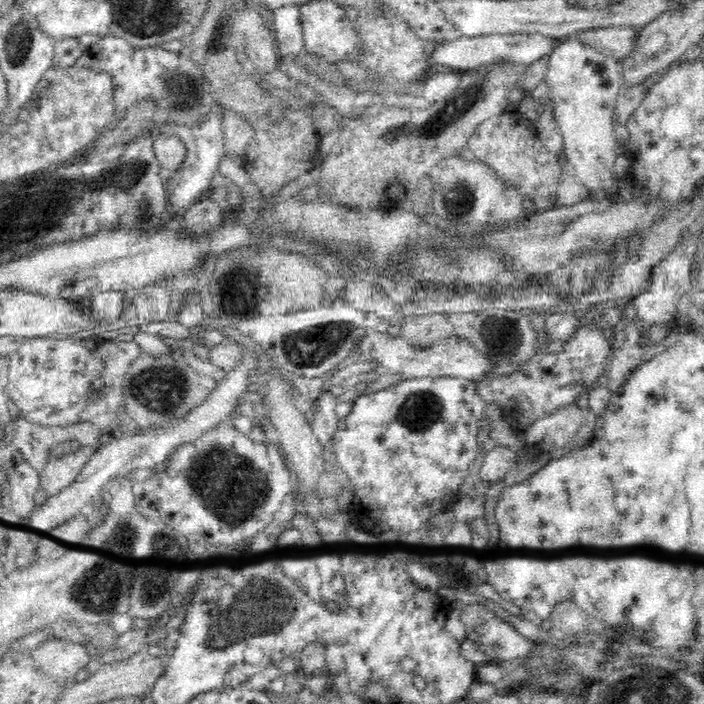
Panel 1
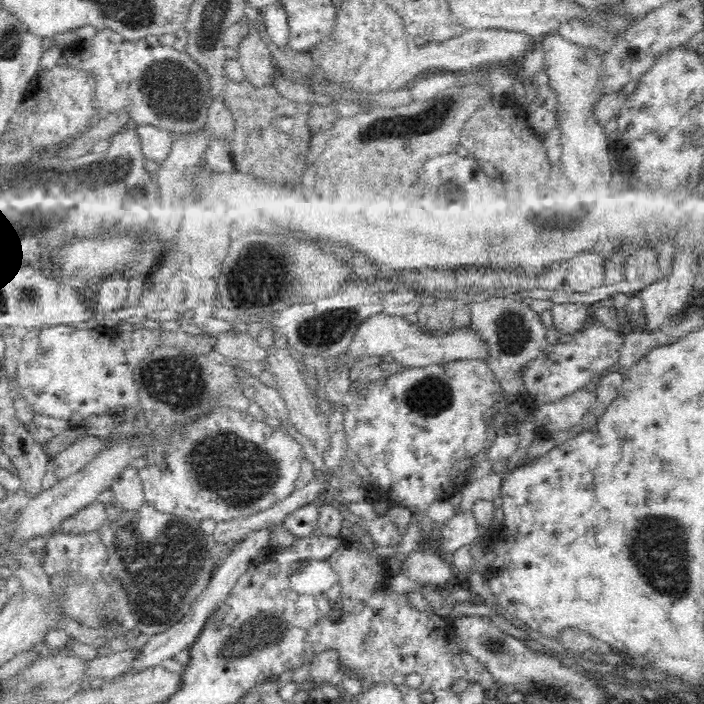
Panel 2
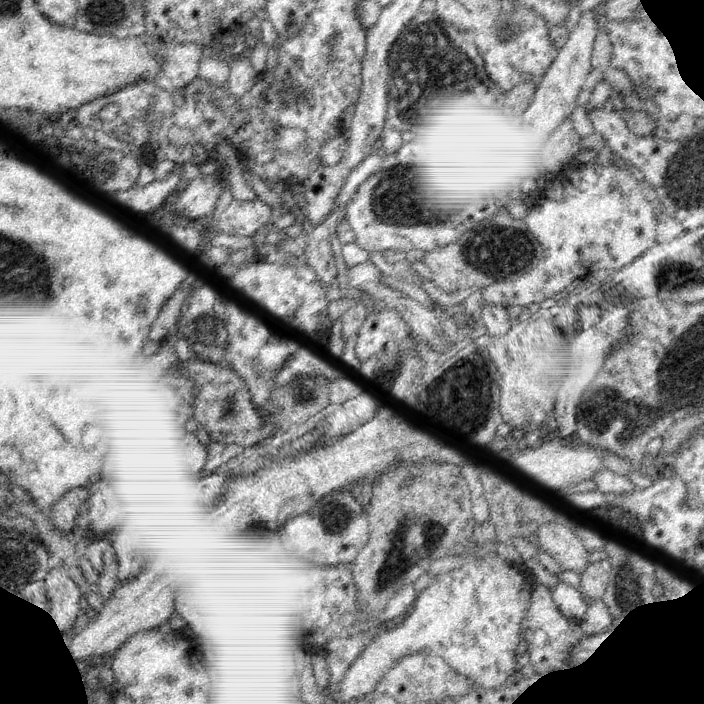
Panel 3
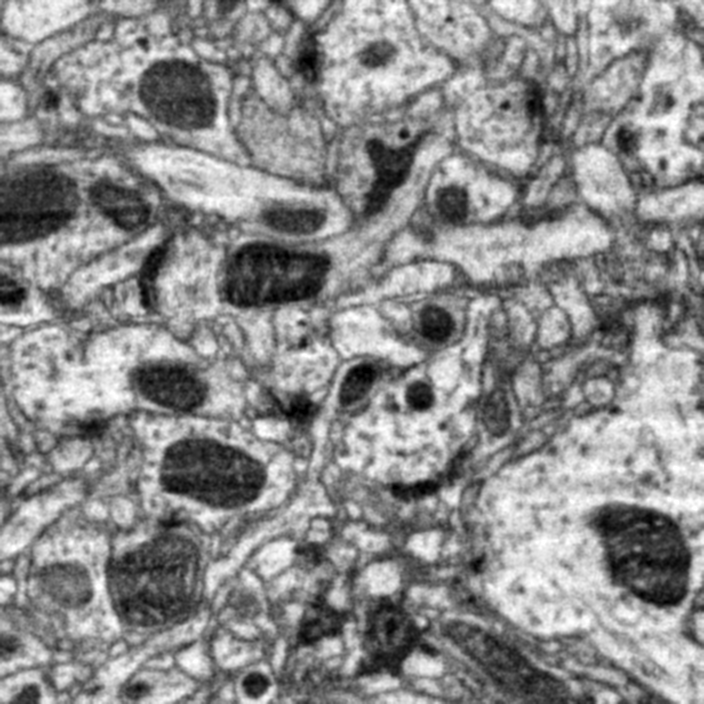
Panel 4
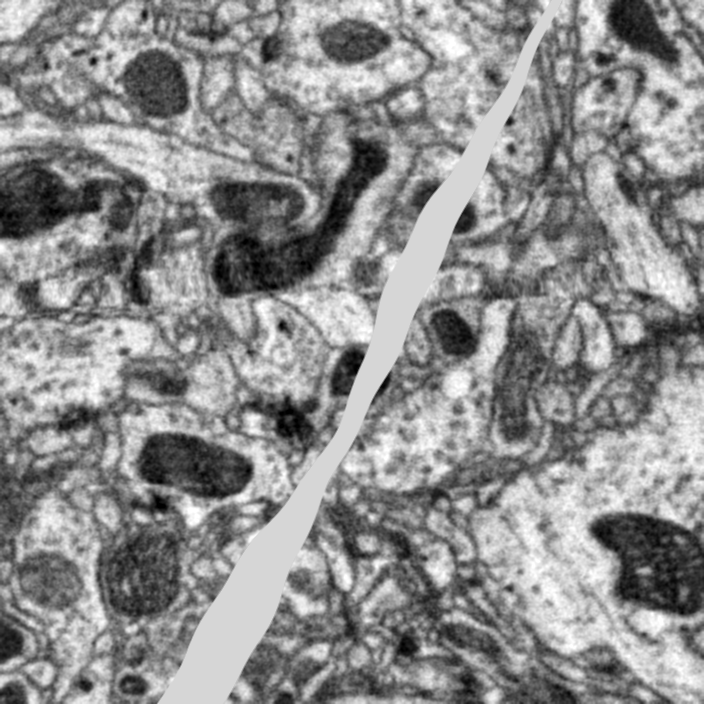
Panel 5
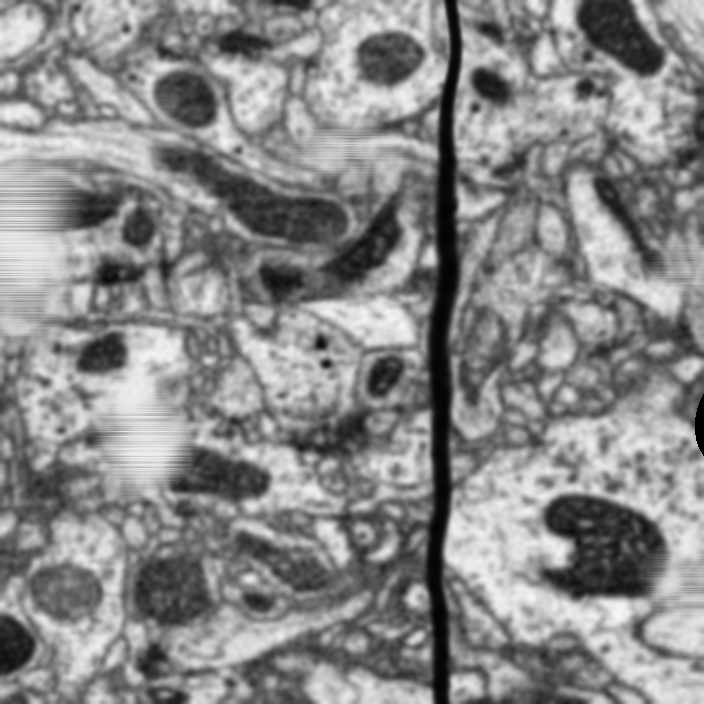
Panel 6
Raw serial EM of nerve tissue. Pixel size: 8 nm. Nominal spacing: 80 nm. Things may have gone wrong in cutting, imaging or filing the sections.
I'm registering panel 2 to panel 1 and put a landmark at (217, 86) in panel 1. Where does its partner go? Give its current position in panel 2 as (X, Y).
(208, 83)

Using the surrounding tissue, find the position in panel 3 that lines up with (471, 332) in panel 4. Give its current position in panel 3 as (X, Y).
(264, 403)

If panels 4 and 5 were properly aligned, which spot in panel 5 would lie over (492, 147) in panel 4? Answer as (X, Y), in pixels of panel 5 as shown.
(501, 152)

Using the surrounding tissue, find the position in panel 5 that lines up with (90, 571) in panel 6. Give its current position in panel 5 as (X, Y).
(71, 563)

